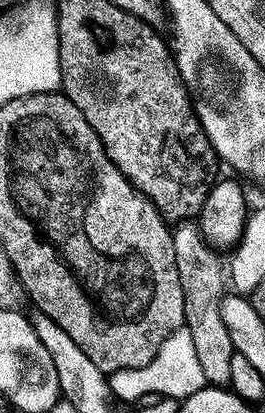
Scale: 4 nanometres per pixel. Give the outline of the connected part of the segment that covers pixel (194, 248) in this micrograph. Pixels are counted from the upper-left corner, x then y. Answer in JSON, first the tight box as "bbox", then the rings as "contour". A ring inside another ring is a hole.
{"bbox":[172,223,235,385],"contour":[[[180,223],[172,229],[172,242],[174,243],[175,262],[178,268],[179,278],[182,280],[184,295],[184,326],[190,330],[192,342],[200,367],[205,375],[205,379],[212,385],[224,385],[229,382],[230,359],[235,349],[229,332],[226,331],[222,322],[220,301],[226,291],[226,267],[221,263],[221,254],[213,246],[209,245],[200,233],[200,226],[196,223]]]}

